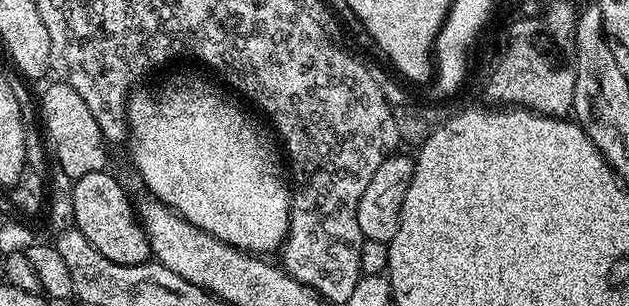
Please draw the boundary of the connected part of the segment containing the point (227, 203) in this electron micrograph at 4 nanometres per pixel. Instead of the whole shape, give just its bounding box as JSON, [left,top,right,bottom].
[127,78,291,256]

